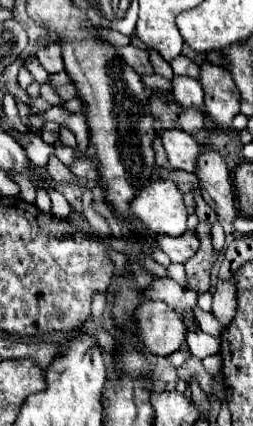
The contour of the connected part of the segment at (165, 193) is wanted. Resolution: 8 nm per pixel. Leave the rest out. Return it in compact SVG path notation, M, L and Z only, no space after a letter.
M172 180L148 182L132 202L134 216L154 234L168 232L180 236L186 232L186 204L184 194Z

